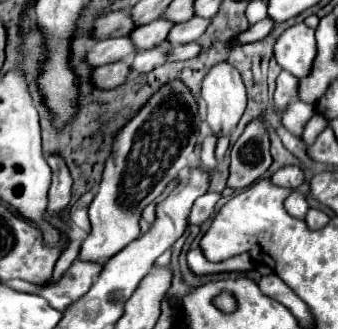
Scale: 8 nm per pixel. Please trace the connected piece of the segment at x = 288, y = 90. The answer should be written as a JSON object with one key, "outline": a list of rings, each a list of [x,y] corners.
{"outline":[[[281,71],[277,77],[277,89],[275,89],[275,109],[283,111],[293,99],[297,99],[297,79],[291,73]]]}

